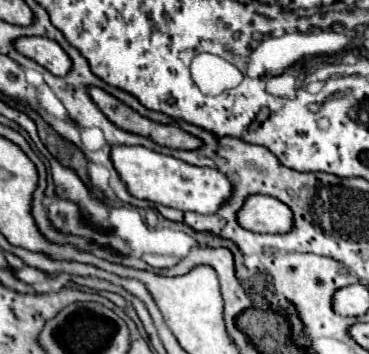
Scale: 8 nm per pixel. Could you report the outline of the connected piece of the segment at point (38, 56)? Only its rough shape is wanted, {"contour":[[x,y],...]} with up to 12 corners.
{"contour":[[20,38],[16,50],[54,76],[72,72],[72,60],[56,40]]}

